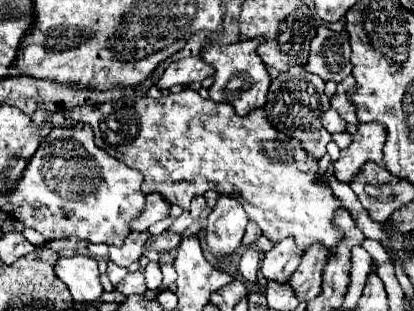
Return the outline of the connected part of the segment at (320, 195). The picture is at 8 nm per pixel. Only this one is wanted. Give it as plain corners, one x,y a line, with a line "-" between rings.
186,88
178,94
168,94
166,100
154,100
150,96
122,96
112,102
100,102
96,106
74,106
72,118
92,126
94,142
98,148
144,176
144,194
158,192
162,198
166,198
168,204
180,208
188,208
194,196
204,196
208,190
236,196
240,198
248,220
262,230
262,236
266,236
272,244
292,236
302,254
314,242
332,252
344,238
342,230
334,224
336,210
340,210
342,204
328,188
326,176
318,174
316,158
308,156
298,140
272,128
262,108
252,110
248,116
238,116
230,104
202,100
198,92

